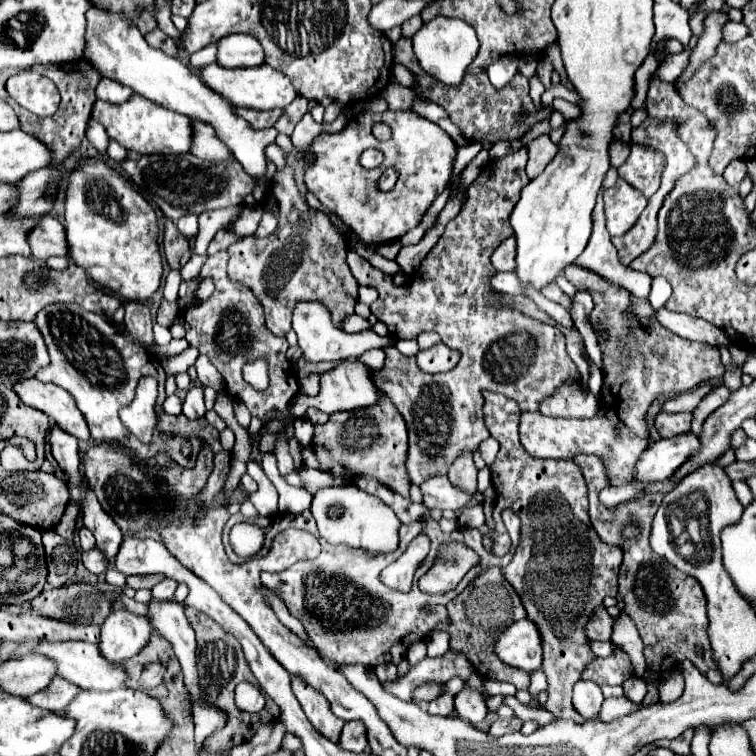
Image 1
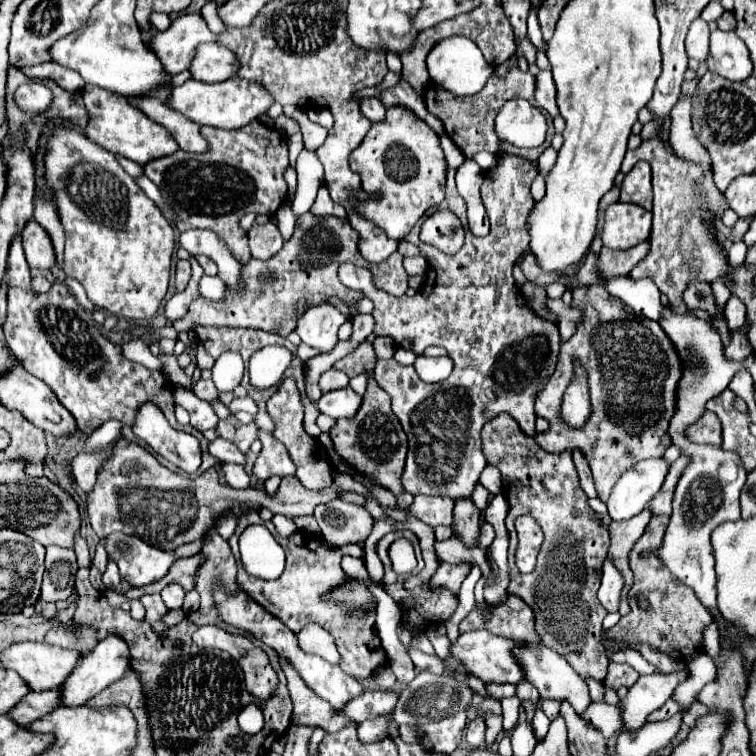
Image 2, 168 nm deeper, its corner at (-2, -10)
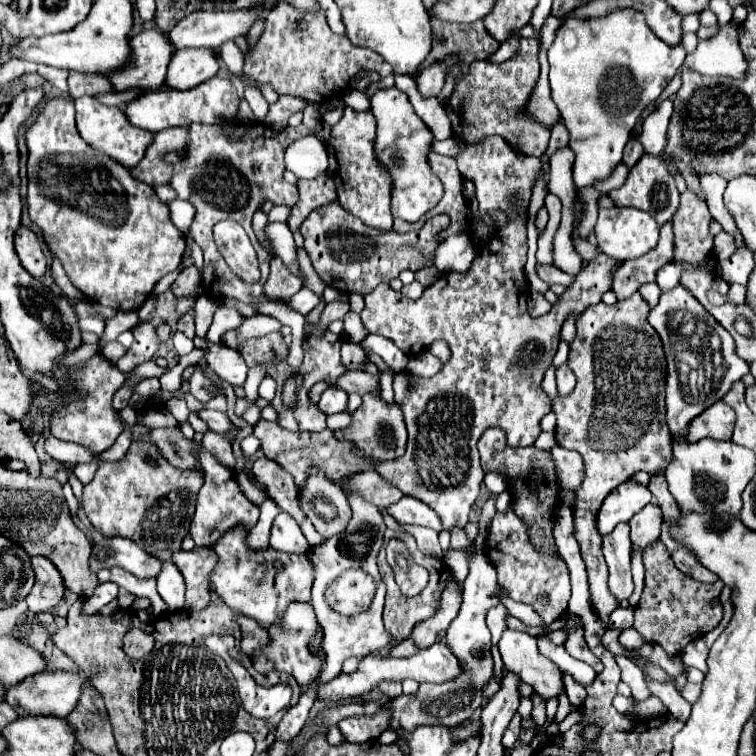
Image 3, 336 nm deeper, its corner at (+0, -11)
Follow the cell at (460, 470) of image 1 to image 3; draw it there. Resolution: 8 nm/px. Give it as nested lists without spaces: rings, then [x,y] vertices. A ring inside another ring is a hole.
[[[452,527],[450,531],[450,549],[464,549],[468,553],[468,577],[464,581],[464,601],[460,607],[458,617],[452,621],[446,633],[446,643],[452,647],[454,655],[460,657],[464,665],[464,673],[456,677],[454,681],[442,683],[442,685],[428,685],[420,687],[416,695],[400,695],[388,701],[384,707],[390,711],[390,729],[398,731],[404,729],[412,733],[420,725],[444,725],[444,727],[456,727],[464,725],[472,719],[478,707],[482,707],[482,687],[492,677],[492,663],[494,663],[489,651],[491,648],[491,634],[486,626],[486,611],[494,605],[498,605],[498,581],[496,581],[496,569],[492,563],[488,563],[486,555],[480,555],[474,551],[474,541],[468,539],[466,531],[460,527]]]

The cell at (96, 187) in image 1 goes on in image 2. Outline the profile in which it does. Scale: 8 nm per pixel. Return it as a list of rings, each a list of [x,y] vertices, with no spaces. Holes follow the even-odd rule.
[[[56,126],[48,138],[46,154],[46,182],[52,190],[58,218],[66,232],[64,248],[64,272],[70,278],[76,278],[88,298],[102,310],[122,316],[128,320],[140,320],[154,316],[160,300],[168,290],[172,254],[174,254],[174,228],[162,216],[158,206],[144,194],[144,190],[134,182],[132,176],[124,172],[116,156],[96,142],[92,142],[84,132],[72,128]]]

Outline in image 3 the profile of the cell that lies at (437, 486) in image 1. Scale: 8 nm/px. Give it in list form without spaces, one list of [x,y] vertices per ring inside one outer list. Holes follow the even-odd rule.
[[[402,497],[398,503],[390,505],[386,511],[396,521],[430,527],[430,529],[434,529],[438,533],[442,531],[442,523],[440,523],[440,517],[436,515],[436,511],[432,511],[426,503],[422,503],[422,501],[414,499],[414,497]]]

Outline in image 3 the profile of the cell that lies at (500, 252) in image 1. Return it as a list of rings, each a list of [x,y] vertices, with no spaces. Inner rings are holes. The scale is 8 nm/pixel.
[[[538,263],[538,265],[536,265],[536,273],[538,273],[538,277],[540,277],[544,283],[548,283],[548,285],[560,283],[560,285],[568,287],[568,285],[574,283],[574,277],[572,277],[572,275],[560,271],[560,269],[554,267],[554,265],[540,265],[540,263]]]

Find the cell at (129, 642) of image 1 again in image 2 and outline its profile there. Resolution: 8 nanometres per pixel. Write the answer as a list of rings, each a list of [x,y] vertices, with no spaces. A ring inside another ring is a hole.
[[[118,636],[104,638],[102,642],[98,642],[98,646],[92,652],[86,652],[78,660],[76,668],[68,674],[66,682],[60,688],[60,702],[62,702],[62,706],[72,706],[74,708],[74,706],[86,704],[90,698],[94,698],[106,686],[110,686],[112,682],[122,678],[124,672],[128,670],[128,662],[130,662],[130,654],[126,650],[126,642],[122,642],[122,638],[118,638]]]

